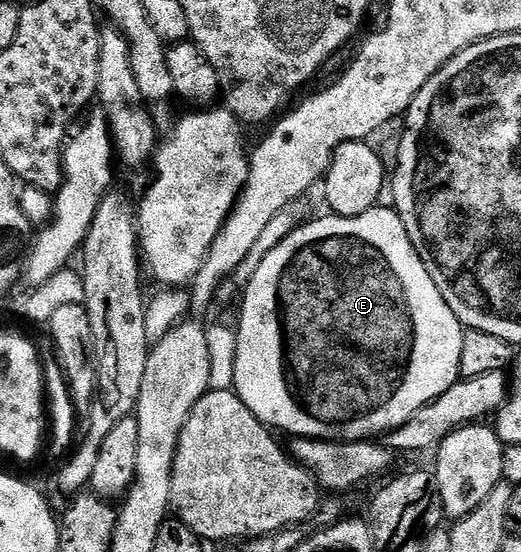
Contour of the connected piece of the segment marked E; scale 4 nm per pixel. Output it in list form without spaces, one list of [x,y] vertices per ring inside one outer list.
[[[377,206],[357,216],[337,216],[327,214],[321,220],[301,223],[289,234],[254,270],[254,274],[246,282],[248,288],[244,292],[244,305],[240,308],[240,324],[236,328],[238,338],[238,358],[236,359],[236,395],[246,402],[246,406],[261,422],[273,430],[281,428],[289,432],[292,438],[309,440],[367,440],[380,438],[392,432],[402,422],[410,422],[422,406],[426,406],[434,398],[446,394],[450,386],[461,379],[460,363],[462,362],[462,338],[466,331],[460,319],[450,310],[446,298],[434,286],[434,278],[422,266],[422,258],[418,258],[418,250],[410,238],[404,225],[404,218],[395,207]]]

